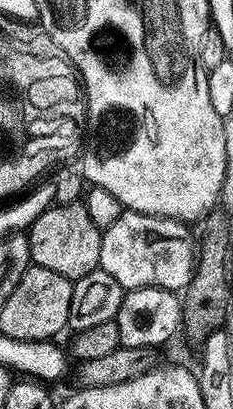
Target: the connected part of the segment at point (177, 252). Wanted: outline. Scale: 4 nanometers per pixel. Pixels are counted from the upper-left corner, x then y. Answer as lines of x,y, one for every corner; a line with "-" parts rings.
122,210
115,225
102,230
100,268
115,277
115,281
126,289
162,287
180,292
189,286
197,265
195,235
193,239
189,227
188,222
179,219

